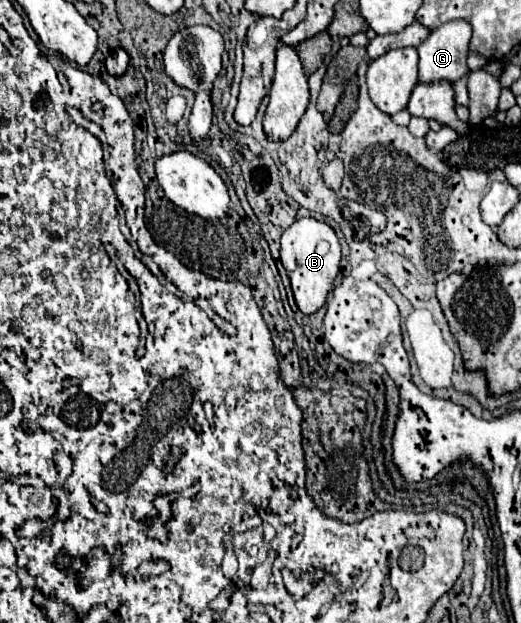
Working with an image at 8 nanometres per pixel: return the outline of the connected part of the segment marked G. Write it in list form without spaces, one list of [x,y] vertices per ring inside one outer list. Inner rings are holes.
[[[462,19],[448,21],[430,31],[428,39],[418,47],[418,83],[438,83],[438,81],[456,81],[468,73],[468,41],[470,41],[470,25]]]

